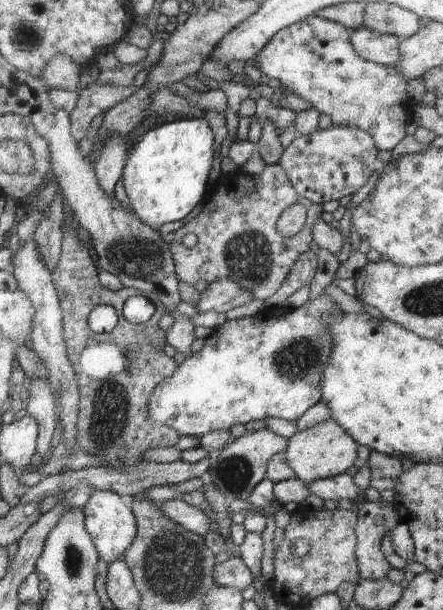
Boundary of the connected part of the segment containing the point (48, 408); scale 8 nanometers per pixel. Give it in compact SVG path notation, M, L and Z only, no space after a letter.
M32 378L26 383L30 396L26 411L40 423L37 452L42 456L41 464L49 463L53 451L50 443L57 424L57 413L54 412L54 389L49 382L42 382L40 378Z

